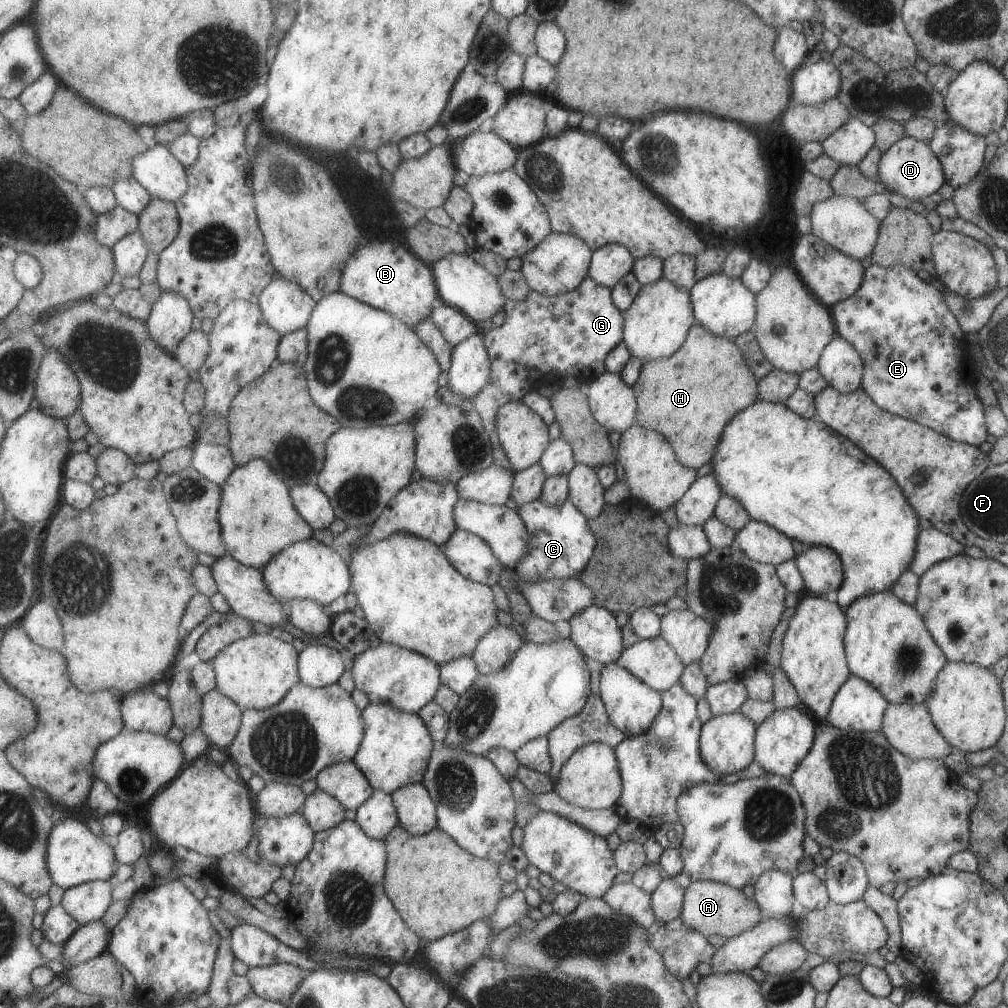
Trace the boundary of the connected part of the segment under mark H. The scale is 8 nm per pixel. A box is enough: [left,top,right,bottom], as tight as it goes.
[632,324,757,470]

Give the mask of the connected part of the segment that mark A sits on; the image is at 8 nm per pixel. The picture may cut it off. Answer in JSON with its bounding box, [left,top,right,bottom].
[678,881,763,939]

